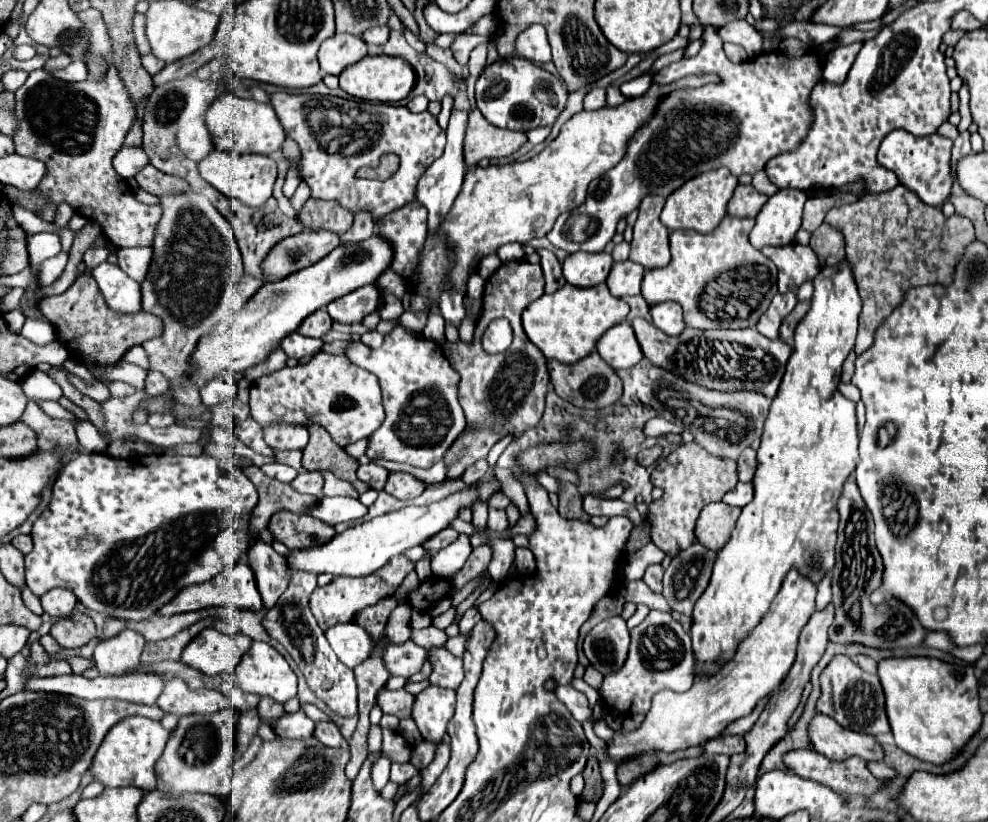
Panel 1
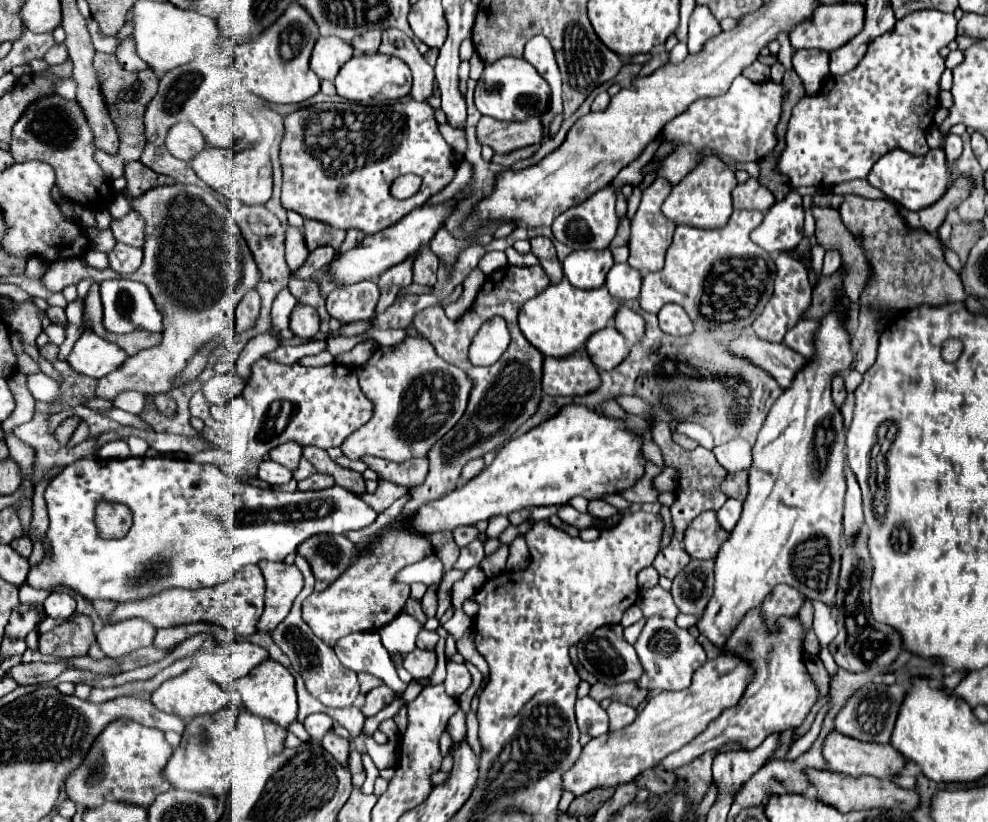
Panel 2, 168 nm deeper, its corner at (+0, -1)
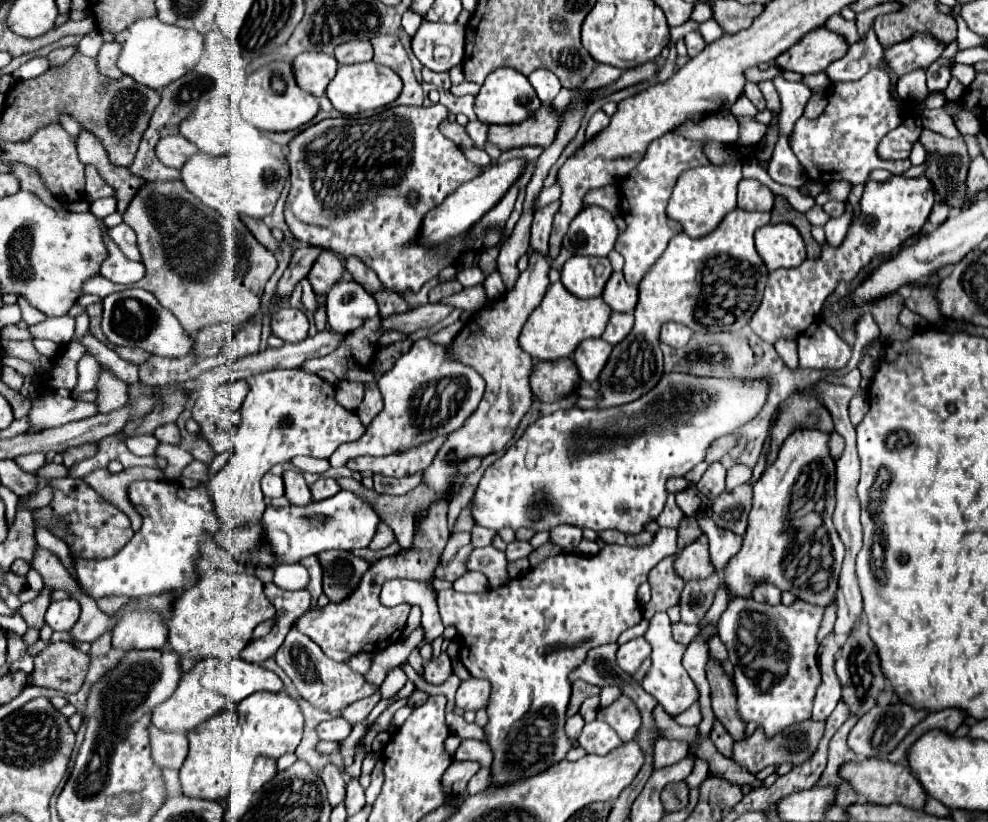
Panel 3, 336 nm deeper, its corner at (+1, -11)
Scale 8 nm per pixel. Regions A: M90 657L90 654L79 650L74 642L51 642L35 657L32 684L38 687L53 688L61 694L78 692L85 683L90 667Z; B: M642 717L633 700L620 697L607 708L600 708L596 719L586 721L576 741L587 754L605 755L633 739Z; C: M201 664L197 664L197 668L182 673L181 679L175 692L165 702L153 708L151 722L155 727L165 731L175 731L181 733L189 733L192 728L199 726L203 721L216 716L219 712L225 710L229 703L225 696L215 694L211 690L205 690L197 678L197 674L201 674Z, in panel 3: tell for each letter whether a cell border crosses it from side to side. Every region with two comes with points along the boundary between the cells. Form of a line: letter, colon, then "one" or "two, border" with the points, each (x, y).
A: one
B: two, border (596, 719), (604, 721), (622, 742)
C: one

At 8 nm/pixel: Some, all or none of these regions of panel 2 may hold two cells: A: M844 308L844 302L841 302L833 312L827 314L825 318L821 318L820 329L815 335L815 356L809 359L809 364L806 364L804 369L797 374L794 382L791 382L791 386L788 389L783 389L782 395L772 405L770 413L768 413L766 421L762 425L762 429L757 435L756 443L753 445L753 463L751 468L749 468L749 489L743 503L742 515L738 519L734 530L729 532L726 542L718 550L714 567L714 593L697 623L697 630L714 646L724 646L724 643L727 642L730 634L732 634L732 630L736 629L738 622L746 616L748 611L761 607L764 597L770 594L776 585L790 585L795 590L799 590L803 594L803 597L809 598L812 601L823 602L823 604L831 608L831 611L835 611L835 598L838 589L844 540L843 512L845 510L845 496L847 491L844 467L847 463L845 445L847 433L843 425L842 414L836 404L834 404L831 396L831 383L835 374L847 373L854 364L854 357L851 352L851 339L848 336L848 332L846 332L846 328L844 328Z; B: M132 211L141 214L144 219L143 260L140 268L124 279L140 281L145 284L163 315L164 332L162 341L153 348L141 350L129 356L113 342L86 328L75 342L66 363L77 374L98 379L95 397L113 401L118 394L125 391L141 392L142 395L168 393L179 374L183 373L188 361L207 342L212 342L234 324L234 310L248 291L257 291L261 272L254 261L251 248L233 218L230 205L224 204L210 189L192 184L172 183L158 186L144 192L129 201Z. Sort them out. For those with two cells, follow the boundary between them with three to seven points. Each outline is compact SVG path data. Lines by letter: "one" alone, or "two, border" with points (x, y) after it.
A: one
B: two, border (129, 357), (113, 369), (98, 379)

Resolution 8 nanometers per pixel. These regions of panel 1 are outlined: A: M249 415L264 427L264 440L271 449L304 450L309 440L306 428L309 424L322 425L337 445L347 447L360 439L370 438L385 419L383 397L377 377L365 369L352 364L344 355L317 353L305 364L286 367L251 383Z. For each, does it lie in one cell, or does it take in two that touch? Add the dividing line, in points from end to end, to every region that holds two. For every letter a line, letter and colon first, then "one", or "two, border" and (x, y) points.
A: two, border (266, 425), (278, 422), (299, 423), (305, 426)

